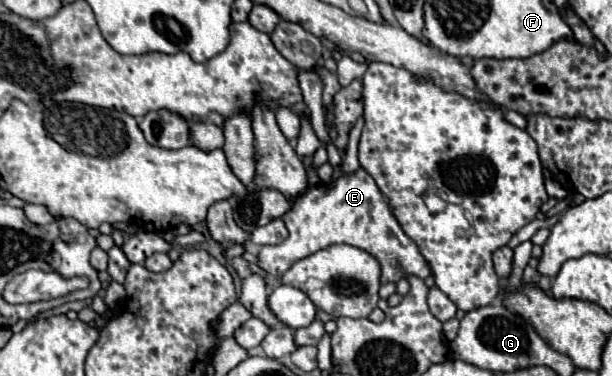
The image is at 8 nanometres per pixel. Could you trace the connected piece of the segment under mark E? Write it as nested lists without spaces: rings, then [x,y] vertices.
[[[363,168],[351,176],[341,176],[333,184],[309,188],[293,200],[293,208],[287,216],[283,216],[283,222],[289,230],[287,240],[275,246],[263,246],[259,252],[259,266],[279,278],[295,262],[333,244],[349,244],[377,258],[381,264],[381,284],[397,282],[405,276],[405,272],[419,278],[427,278],[431,274],[431,268],[421,256],[417,244],[401,230],[375,180],[367,176]]]

